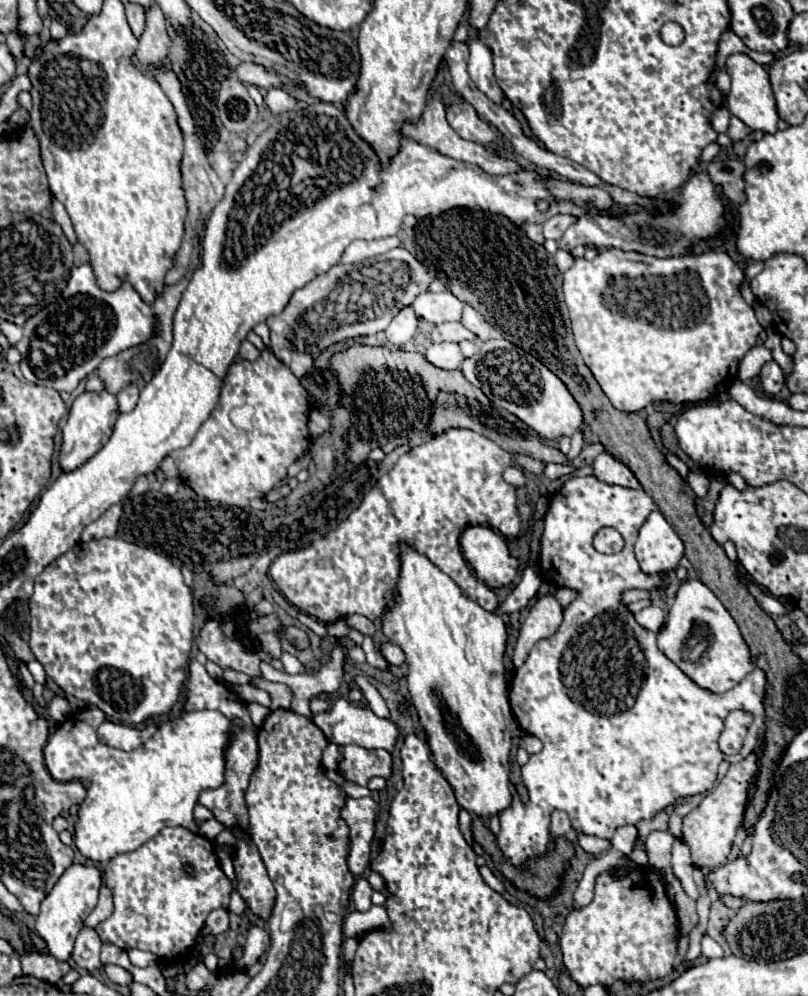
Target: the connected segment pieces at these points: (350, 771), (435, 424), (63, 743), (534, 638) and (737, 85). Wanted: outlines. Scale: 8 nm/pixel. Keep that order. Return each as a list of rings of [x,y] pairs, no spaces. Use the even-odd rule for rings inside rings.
[[[359,745],[341,747],[343,761],[339,773],[359,785],[367,785],[371,777],[391,775],[391,755],[385,749],[365,749]]]
[[[441,391],[441,395],[437,397],[437,403],[435,403],[435,413],[431,419],[429,435],[435,435],[435,433],[451,429],[451,427],[463,427],[463,429],[477,431],[477,433],[493,439],[499,447],[503,447],[509,453],[525,453],[525,455],[539,459],[543,463],[569,463],[567,457],[559,449],[555,449],[553,445],[543,441],[533,429],[529,429],[525,423],[521,423],[521,419],[517,419],[515,415],[509,415],[507,411],[499,411],[495,407],[483,409],[477,401],[471,403],[467,397],[449,395],[449,393]]]
[[[87,707],[69,715],[65,723],[49,737],[43,749],[45,765],[53,779],[73,781],[79,779],[87,785],[87,797],[79,807],[75,821],[75,845],[83,857],[93,863],[105,863],[121,853],[131,853],[157,835],[163,827],[189,827],[197,831],[193,819],[193,807],[203,789],[221,787],[225,773],[225,745],[229,743],[229,721],[219,711],[193,711],[183,717],[163,723],[157,733],[141,747],[125,753],[109,745],[99,743],[97,730],[106,720],[106,715],[97,707]]]
[[[545,595],[539,597],[537,603],[531,607],[525,623],[521,625],[519,631],[519,639],[515,645],[515,653],[513,653],[513,665],[521,667],[531,651],[531,647],[545,637],[551,637],[559,625],[561,625],[561,605],[557,603],[557,599],[553,595]]]
[[[737,53],[737,55],[727,57],[725,69],[731,77],[731,91],[729,91],[729,99],[727,99],[731,115],[739,117],[747,127],[751,127],[755,131],[763,131],[763,133],[777,131],[779,115],[777,115],[777,107],[775,107],[769,75],[767,75],[765,67],[757,65],[751,57]]]

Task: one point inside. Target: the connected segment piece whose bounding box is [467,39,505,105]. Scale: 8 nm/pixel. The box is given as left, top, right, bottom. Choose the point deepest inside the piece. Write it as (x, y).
(480, 67)

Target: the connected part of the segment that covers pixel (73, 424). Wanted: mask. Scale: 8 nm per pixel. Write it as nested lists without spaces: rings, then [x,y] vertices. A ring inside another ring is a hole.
[[[101,391],[101,393],[81,393],[73,401],[71,411],[69,411],[69,419],[63,425],[63,429],[61,429],[63,439],[61,439],[59,465],[61,465],[61,469],[65,473],[77,469],[81,463],[91,459],[109,441],[109,435],[113,431],[113,423],[117,421],[117,415],[119,415],[117,399],[115,399],[115,395],[111,395],[107,391]]]

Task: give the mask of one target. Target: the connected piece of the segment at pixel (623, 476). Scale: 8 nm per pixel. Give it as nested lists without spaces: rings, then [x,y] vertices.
[[[603,451],[595,463],[593,463],[593,471],[595,475],[605,481],[605,483],[613,483],[613,485],[621,485],[621,487],[631,487],[637,489],[641,487],[639,481],[635,479],[635,475],[631,473],[631,469],[627,465],[623,465],[619,459],[615,459],[611,453]]]

